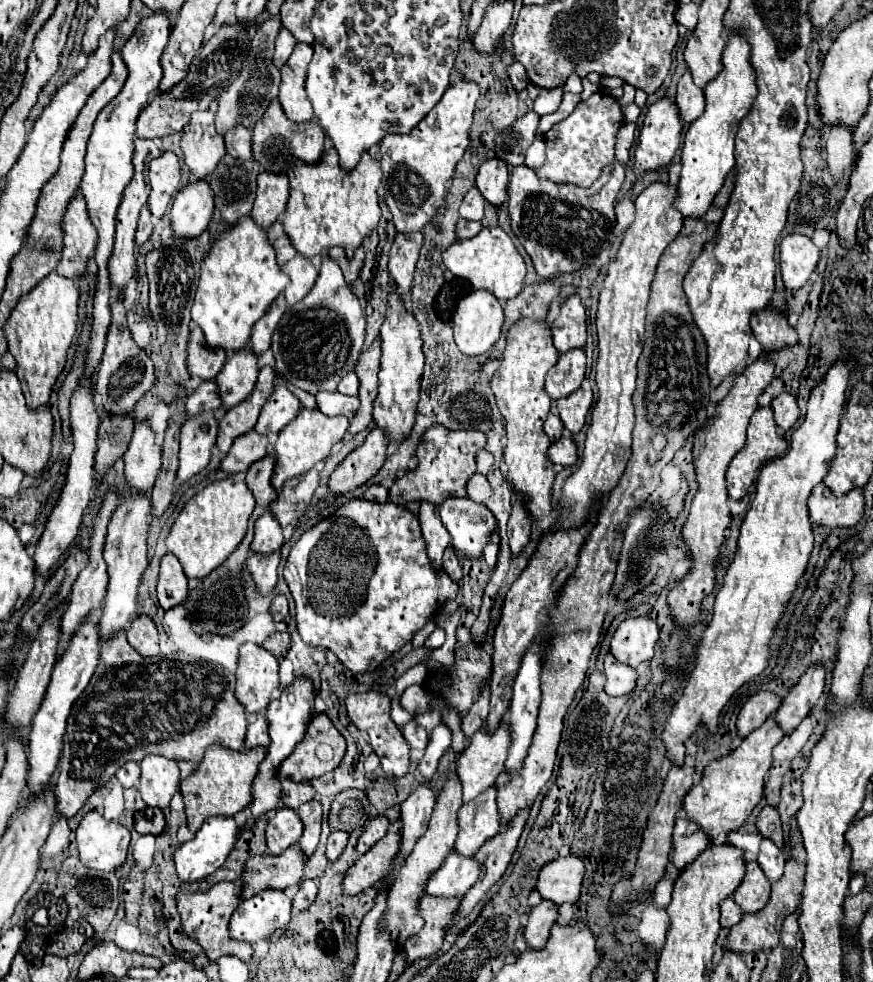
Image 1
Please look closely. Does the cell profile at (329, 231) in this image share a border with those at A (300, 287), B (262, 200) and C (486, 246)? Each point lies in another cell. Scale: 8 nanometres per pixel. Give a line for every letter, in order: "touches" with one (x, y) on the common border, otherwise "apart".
A: touches (303, 256)
B: touches (287, 198)
C: apart

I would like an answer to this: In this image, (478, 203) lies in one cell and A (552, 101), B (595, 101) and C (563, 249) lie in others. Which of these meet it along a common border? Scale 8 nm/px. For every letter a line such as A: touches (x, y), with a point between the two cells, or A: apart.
A: apart
B: apart
C: apart

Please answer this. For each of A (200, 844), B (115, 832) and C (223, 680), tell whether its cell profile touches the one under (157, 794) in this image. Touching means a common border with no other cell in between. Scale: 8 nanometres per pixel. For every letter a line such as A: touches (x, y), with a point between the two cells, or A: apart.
A: apart
B: apart
C: touches (159, 755)

